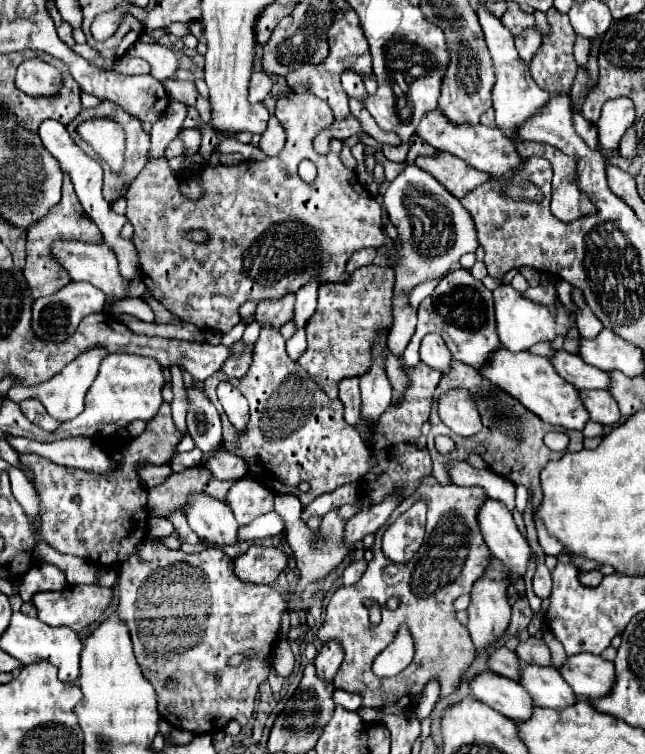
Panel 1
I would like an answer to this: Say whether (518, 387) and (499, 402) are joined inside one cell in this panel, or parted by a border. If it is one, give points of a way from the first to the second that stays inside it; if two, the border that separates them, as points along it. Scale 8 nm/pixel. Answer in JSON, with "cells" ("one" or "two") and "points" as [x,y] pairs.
{"cells":"two","points":[[480,370],[492,384],[497,385],[504,392],[515,397],[531,413],[535,413],[539,419],[542,419],[549,425],[562,427],[563,431]]}

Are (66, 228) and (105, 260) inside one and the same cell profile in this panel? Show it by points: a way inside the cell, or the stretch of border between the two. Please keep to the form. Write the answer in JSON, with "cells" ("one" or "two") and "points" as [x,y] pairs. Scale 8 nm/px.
{"cells":"two","points":[[71,282],[69,274],[58,263],[55,263],[54,257],[51,257],[50,246],[56,240],[74,239],[96,244],[100,244],[103,241]]}

